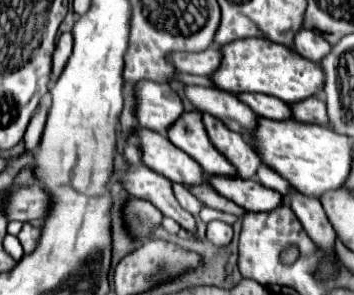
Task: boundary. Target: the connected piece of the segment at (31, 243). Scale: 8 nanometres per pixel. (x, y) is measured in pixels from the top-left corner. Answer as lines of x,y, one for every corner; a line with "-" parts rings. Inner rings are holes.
23,224
23,228
21,228
21,232
19,232
17,238
19,238
25,254
31,254
37,248
37,244
39,244
41,228
33,228
31,224

